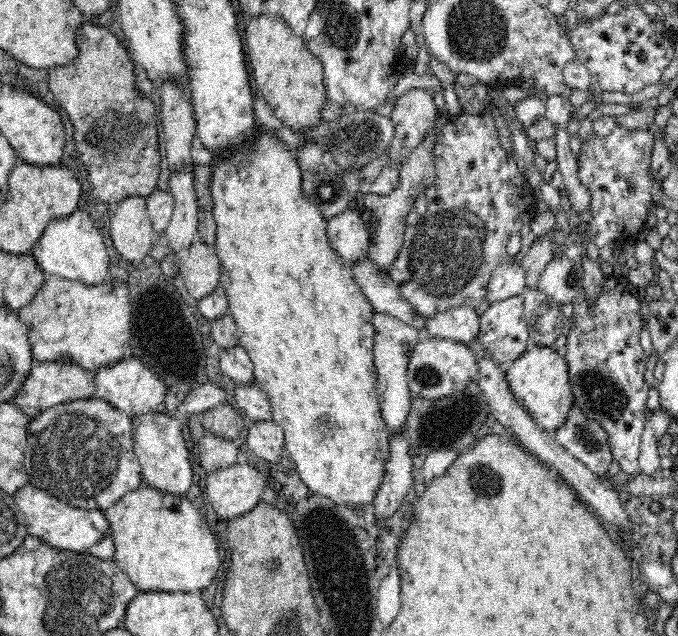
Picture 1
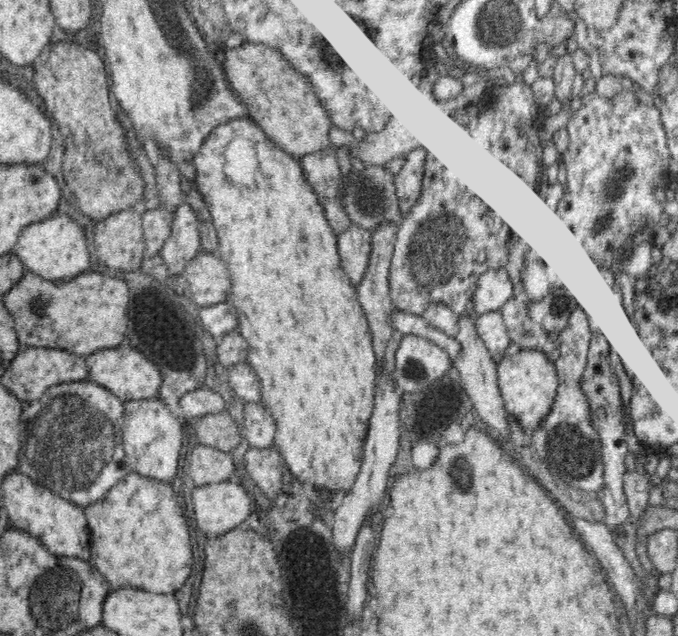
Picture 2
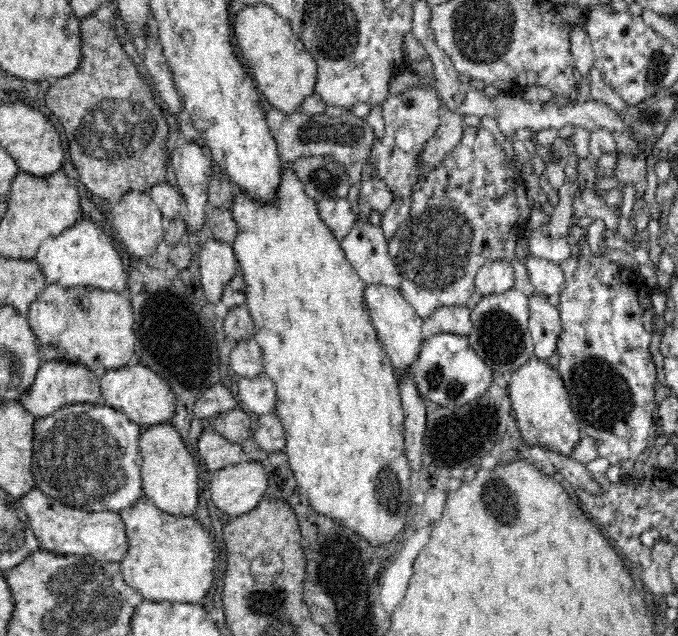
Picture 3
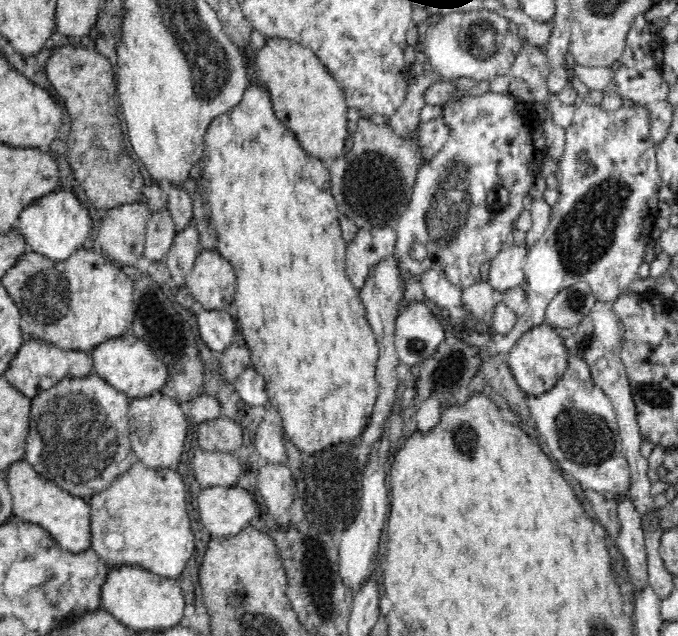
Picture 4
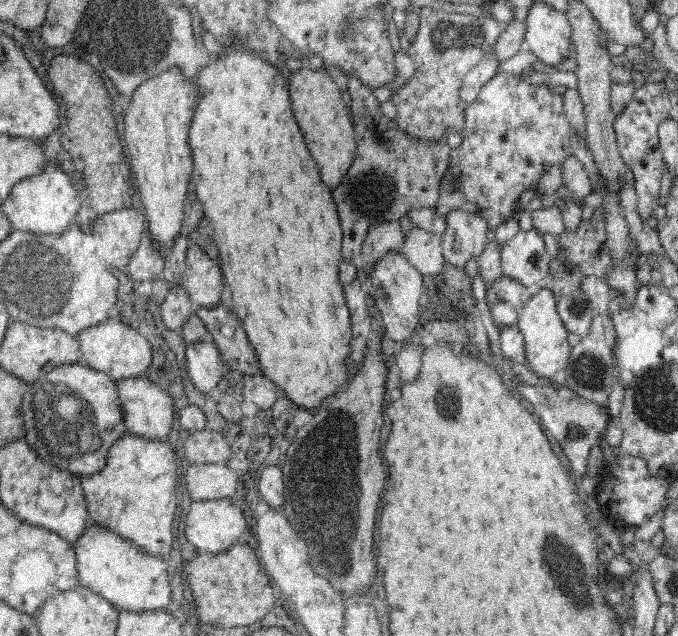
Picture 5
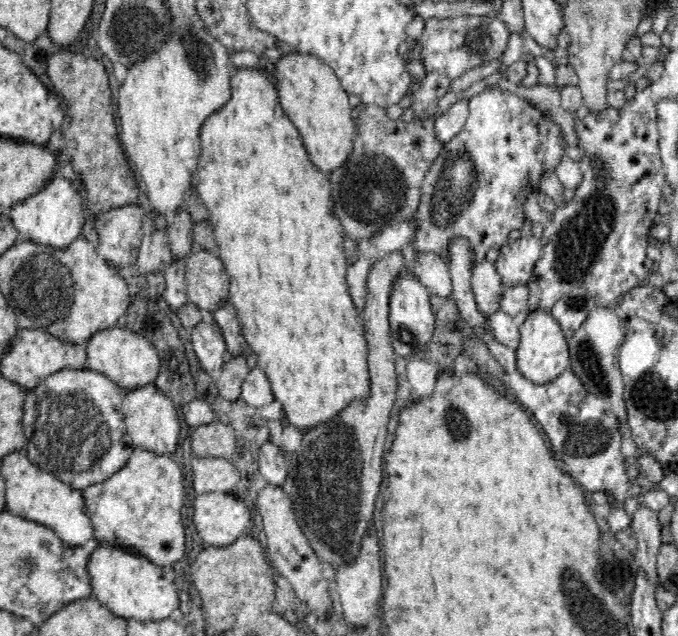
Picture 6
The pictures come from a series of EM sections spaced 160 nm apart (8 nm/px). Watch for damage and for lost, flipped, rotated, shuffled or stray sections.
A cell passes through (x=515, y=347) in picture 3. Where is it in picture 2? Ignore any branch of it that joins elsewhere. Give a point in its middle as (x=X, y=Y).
(x=490, y=327)

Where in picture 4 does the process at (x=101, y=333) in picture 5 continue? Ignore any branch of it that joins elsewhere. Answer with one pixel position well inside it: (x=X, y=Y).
(x=128, y=365)

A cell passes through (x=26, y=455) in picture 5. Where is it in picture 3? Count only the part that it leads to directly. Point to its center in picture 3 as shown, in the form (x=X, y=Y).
(x=61, y=530)

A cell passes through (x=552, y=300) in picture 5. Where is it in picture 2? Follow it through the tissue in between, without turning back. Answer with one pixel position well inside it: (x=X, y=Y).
(x=529, y=383)

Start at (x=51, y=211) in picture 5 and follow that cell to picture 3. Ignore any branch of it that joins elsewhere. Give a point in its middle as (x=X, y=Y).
(x=83, y=256)

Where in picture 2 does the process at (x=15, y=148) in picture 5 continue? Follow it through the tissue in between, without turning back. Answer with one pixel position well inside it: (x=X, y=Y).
(x=11, y=199)

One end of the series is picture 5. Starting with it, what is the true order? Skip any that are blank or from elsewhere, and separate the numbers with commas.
5, 6, 4, 2, 1, 3

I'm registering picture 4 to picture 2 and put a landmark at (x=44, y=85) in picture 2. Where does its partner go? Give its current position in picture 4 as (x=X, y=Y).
(x=54, y=81)

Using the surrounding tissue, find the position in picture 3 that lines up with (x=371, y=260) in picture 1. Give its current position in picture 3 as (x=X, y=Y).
(x=370, y=249)

